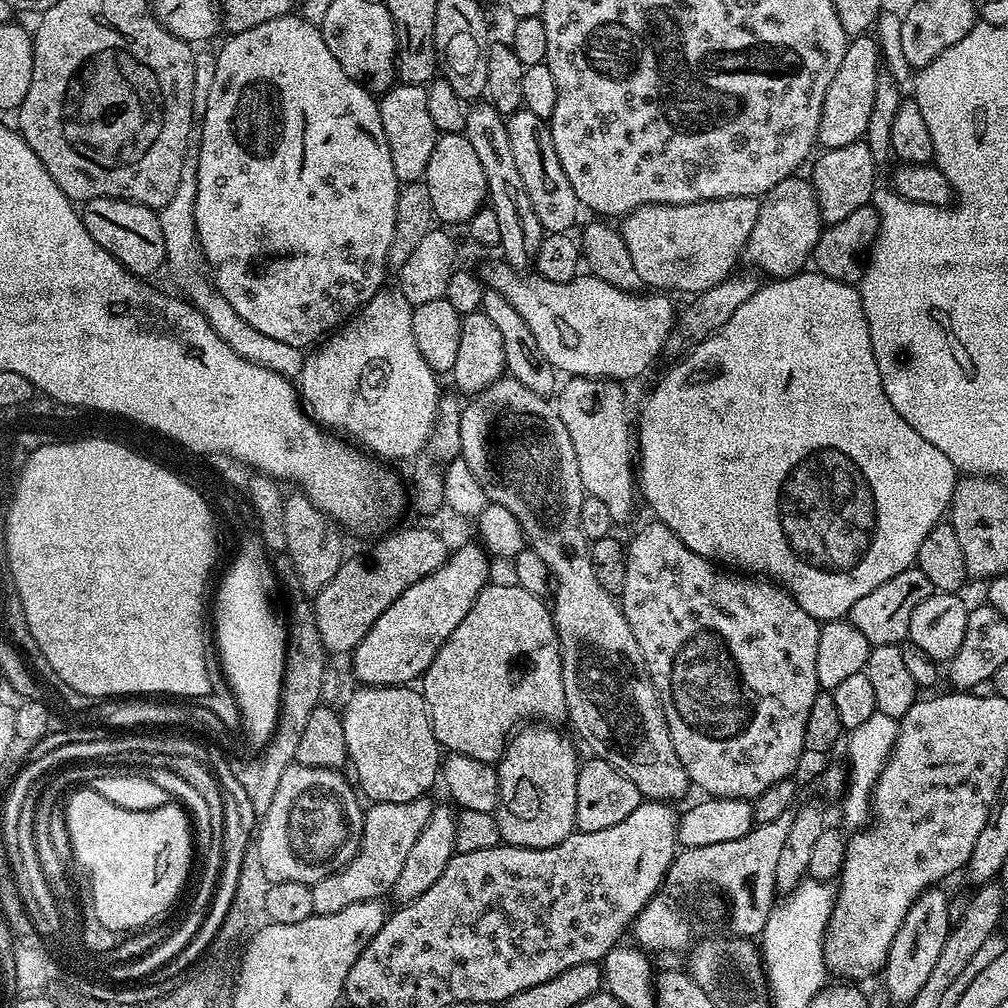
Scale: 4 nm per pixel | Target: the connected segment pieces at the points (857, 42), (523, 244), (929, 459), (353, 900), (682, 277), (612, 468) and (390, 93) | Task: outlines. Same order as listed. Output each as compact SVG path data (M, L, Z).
M875 35L857 36L849 43L846 58L838 74L834 74L834 82L830 82L822 102L820 129L816 139L821 145L824 144L825 149L850 146L867 133L870 110L874 110L874 86L881 68L882 53Z
M473 103L464 113L462 134L475 150L482 165L482 174L486 174L487 203L494 214L498 214L498 226L502 233L498 248L504 251L503 263L517 270L531 269L536 263L538 246L546 233L542 222L538 222L538 214L534 214L534 206L530 206L530 194L526 194L526 185L522 183L518 166L514 163L514 150L510 147L505 117L493 104Z
M805 270L799 272L797 276L773 279L760 287L746 302L742 302L742 306L738 306L738 310L734 310L734 318L730 318L730 322L726 322L726 326L722 326L710 338L706 338L701 344L697 344L687 355L677 359L673 364L676 365L673 368L666 369L664 377L649 390L648 397L645 398L644 405L640 408L638 488L642 493L642 500L645 500L652 507L652 512L656 515L653 517L670 530L674 530L676 537L690 550L694 550L694 554L704 556L717 565L727 566L729 569L739 570L744 574L755 574L757 577L767 578L769 581L775 582L789 596L796 599L798 606L802 610L806 610L806 614L810 614L818 622L847 617L848 611L854 606L854 602L858 602L858 598L870 594L870 590L882 586L882 582L890 582L890 578L894 578L894 574L902 574L902 570L915 565L918 546L922 546L926 534L930 534L930 530L934 530L934 526L941 523L949 511L958 473L954 462L950 462L950 458L946 458L946 454L942 454L942 450L938 450L938 446L930 446L930 442L926 442L926 438L922 438L922 434L918 434L918 430L914 430L914 426L910 426L910 422L906 422L906 418L902 418L902 414L898 414L898 410L894 410L894 406L890 406L890 398L886 398L886 390L882 386L882 374L878 374L878 362L874 362L874 346L870 342L870 330L866 322L864 307L860 301L859 287L843 284L834 278L823 276L822 273L815 270Z
M421 798L401 804L373 803L372 809L369 807L364 813L360 848L352 861L345 868L340 868L311 885L310 899L314 902L315 915L338 914L346 910L346 906L387 897L394 882L398 882L402 865L406 863L406 857L418 839L418 834L422 834L430 822L434 807L433 801L430 801L431 799Z
M755 196L718 198L689 204L647 204L619 221L620 234L638 270L641 285L668 294L695 294L718 286L733 275L750 230L758 222L760 200Z
M574 376L559 393L558 411L574 445L574 458L578 458L578 474L582 474L585 493L607 505L614 522L624 520L632 512L632 503L638 500L638 488L634 481L634 448L628 445L628 412L624 409L624 392L619 383L598 376Z
M396 82L378 100L382 130L386 130L386 142L390 146L390 158L394 162L394 174L401 184L423 180L430 154L434 154L438 133L430 118L430 109L426 107L427 93L427 87L423 84Z

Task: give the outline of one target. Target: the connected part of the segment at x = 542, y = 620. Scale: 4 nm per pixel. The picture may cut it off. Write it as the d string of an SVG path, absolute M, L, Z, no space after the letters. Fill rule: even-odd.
M515 582L485 584L474 606L470 606L470 614L458 622L458 630L446 638L434 662L430 662L424 671L423 684L422 695L428 707L428 717L441 749L449 753L461 752L495 765L504 755L504 746L515 720L535 718L540 722L560 722L556 720L563 721L568 715L563 696L560 643L551 607L541 597L530 594L530 590L522 590L522 586Z

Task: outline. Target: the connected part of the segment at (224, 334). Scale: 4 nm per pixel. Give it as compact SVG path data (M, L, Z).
M185 169L180 173L178 187L174 190L174 195L167 202L166 206L158 210L159 225L162 229L165 267L174 283L178 284L186 293L185 297L189 303L195 305L197 309L211 324L224 342L231 346L234 351L247 360L254 361L265 368L270 368L276 373L281 373L289 378L299 377L301 368L304 365L306 356L303 349L296 346L289 346L286 342L279 342L278 339L269 338L266 334L261 334L258 330L250 326L235 313L230 302L226 301L215 285L202 276L198 269L194 268L196 256L198 260L198 241L196 239L196 219L194 210L196 209L197 198L197 178L190 175Z

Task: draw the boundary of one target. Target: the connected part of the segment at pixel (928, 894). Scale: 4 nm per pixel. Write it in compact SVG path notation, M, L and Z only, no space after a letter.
M940 886L926 889L912 903L910 910L906 910L906 918L902 921L902 926L898 926L898 934L894 934L888 960L882 969L885 988L883 991L893 1005L907 1006L916 997L918 990L922 990L922 985L926 983L926 978L930 978L930 973L938 962L938 954L942 954L942 946L946 946L946 938L950 931L947 916L950 896L942 889Z

